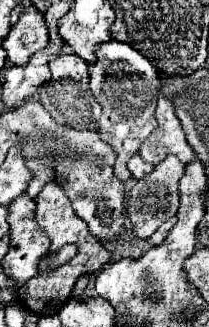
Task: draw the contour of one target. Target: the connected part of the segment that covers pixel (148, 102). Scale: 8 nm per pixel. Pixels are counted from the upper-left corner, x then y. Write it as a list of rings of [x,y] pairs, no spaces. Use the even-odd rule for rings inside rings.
[[[111,40],[97,48],[99,58],[93,66],[89,66],[89,88],[97,96],[97,102],[103,106],[103,114],[97,122],[97,130],[101,140],[105,140],[117,152],[115,176],[123,182],[131,178],[127,170],[127,162],[135,156],[143,144],[143,140],[157,128],[157,120],[153,116],[157,106],[157,92],[161,86],[159,72],[155,66],[129,44]]]

